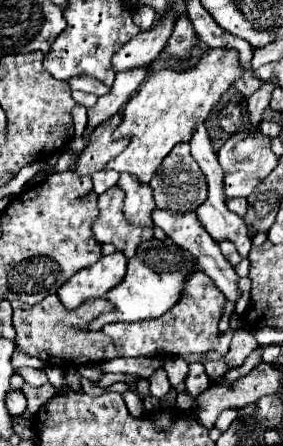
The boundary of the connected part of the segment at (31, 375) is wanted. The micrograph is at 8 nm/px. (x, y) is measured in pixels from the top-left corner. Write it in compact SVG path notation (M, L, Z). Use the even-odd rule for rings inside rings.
M17 369L17 373L31 385L45 385L47 383L47 375L41 369Z

